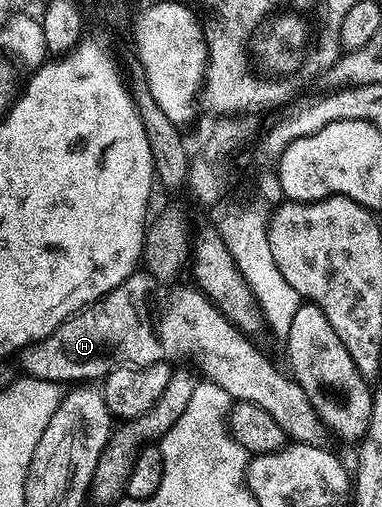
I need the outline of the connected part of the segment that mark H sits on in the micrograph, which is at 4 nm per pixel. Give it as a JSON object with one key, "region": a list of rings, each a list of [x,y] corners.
{"region":[[[146,271],[132,273],[129,279],[125,279],[125,283],[121,283],[116,289],[109,291],[101,300],[94,301],[92,305],[87,306],[80,313],[74,313],[68,321],[61,323],[61,327],[57,327],[57,331],[53,331],[53,335],[40,341],[34,341],[32,345],[26,345],[18,354],[18,368],[28,377],[36,377],[46,381],[91,383],[94,382],[91,381],[94,377],[96,379],[102,378],[112,363],[122,363],[127,367],[142,367],[164,363],[187,363],[187,360],[191,360],[190,364],[200,374],[203,372],[202,376],[206,380],[221,387],[221,391],[228,393],[235,401],[251,401],[257,407],[261,407],[261,411],[269,411],[269,415],[273,415],[273,420],[277,422],[277,427],[281,427],[284,438],[313,447],[324,447],[328,444],[327,429],[324,427],[322,419],[313,411],[313,403],[309,403],[309,395],[305,395],[305,391],[296,383],[295,378],[284,370],[283,374],[251,342],[254,340],[242,329],[238,329],[199,288],[173,290],[171,298],[167,301],[167,306],[163,309],[163,314],[159,317],[159,309],[155,306],[154,299],[151,298],[151,292],[154,291],[155,285],[157,285],[156,278],[152,277],[150,273]]]}

